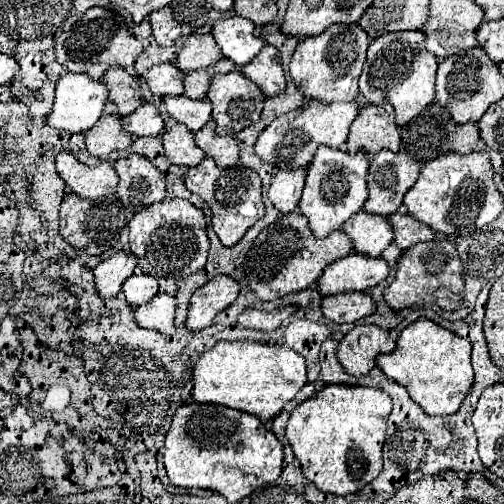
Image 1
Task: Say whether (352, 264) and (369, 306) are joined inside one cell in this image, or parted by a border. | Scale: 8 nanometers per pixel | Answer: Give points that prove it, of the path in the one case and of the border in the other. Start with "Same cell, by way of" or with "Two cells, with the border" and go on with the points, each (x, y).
Two cells, with the border (322, 296), (329, 297), (332, 294), (336, 295), (339, 293), (348, 293), (351, 291), (368, 292)

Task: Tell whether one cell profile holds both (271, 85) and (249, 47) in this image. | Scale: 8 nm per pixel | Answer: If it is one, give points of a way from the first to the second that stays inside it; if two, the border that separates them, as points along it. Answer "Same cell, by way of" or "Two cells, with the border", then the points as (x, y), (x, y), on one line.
Two cells, with the border (238, 68), (252, 62), (267, 44)

